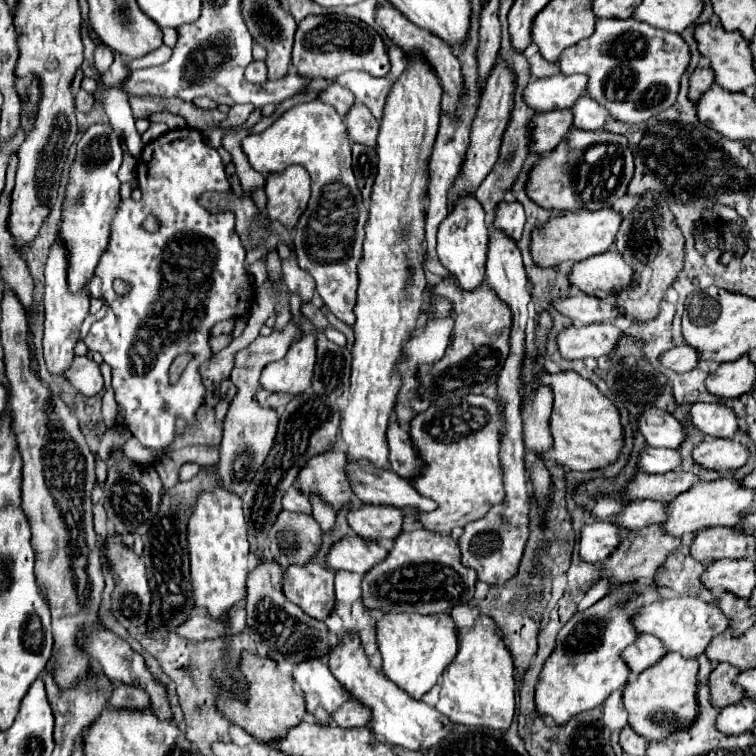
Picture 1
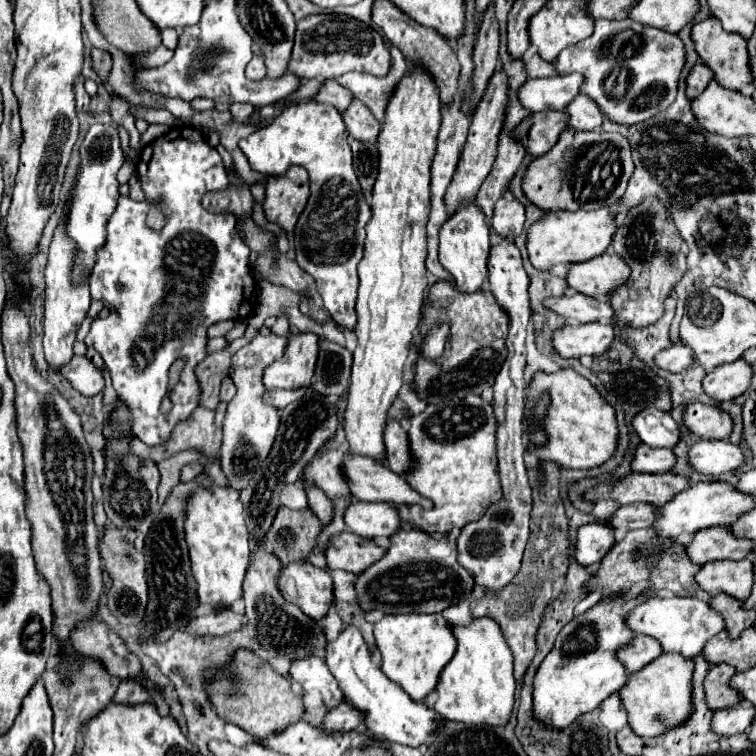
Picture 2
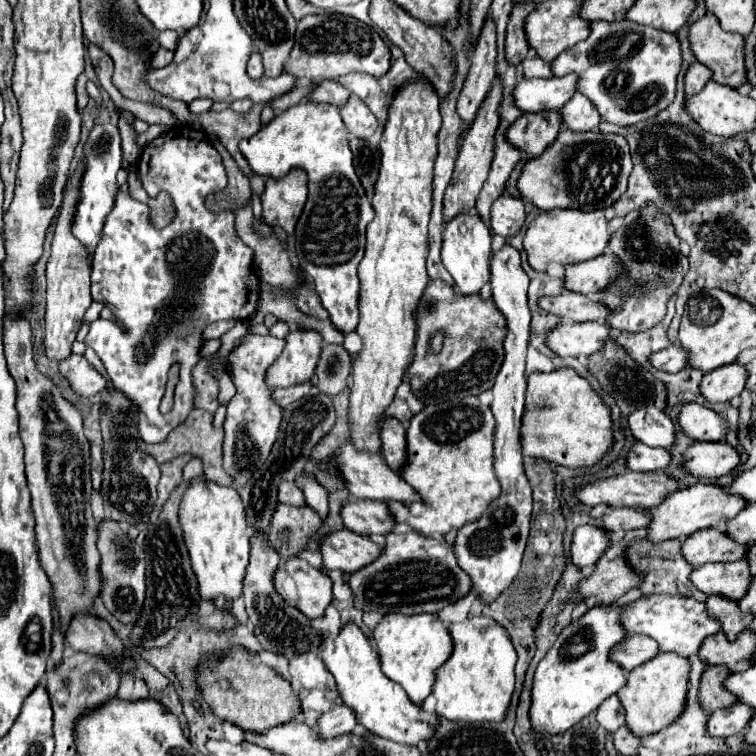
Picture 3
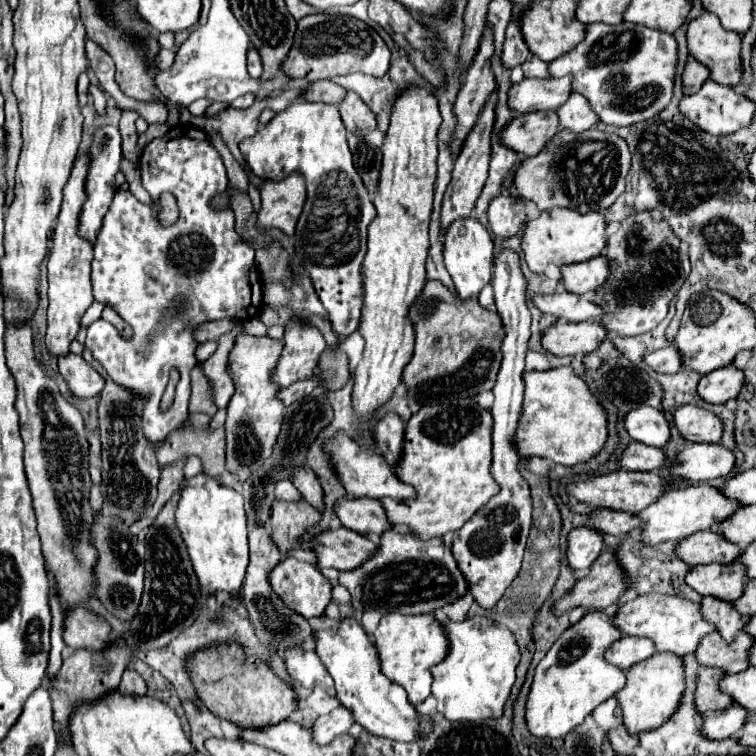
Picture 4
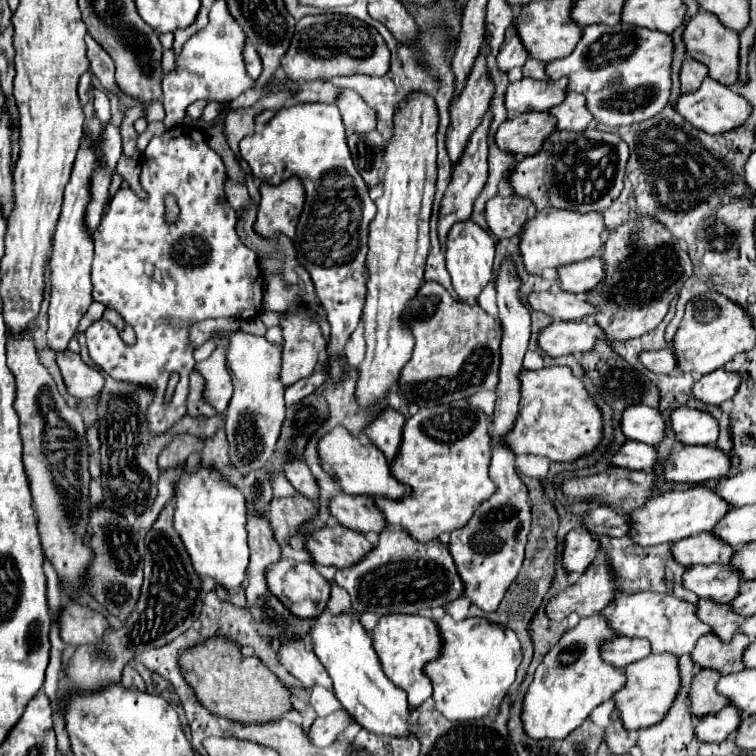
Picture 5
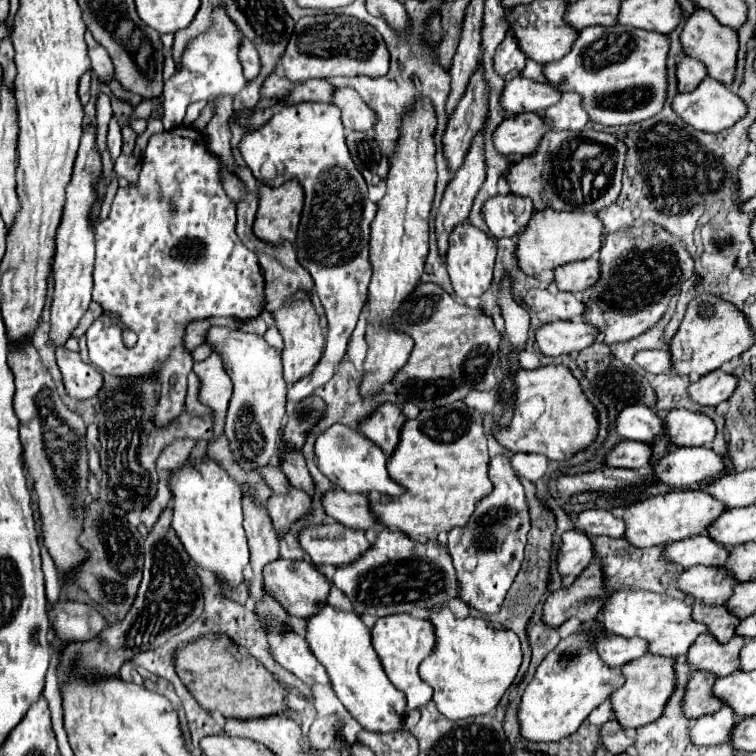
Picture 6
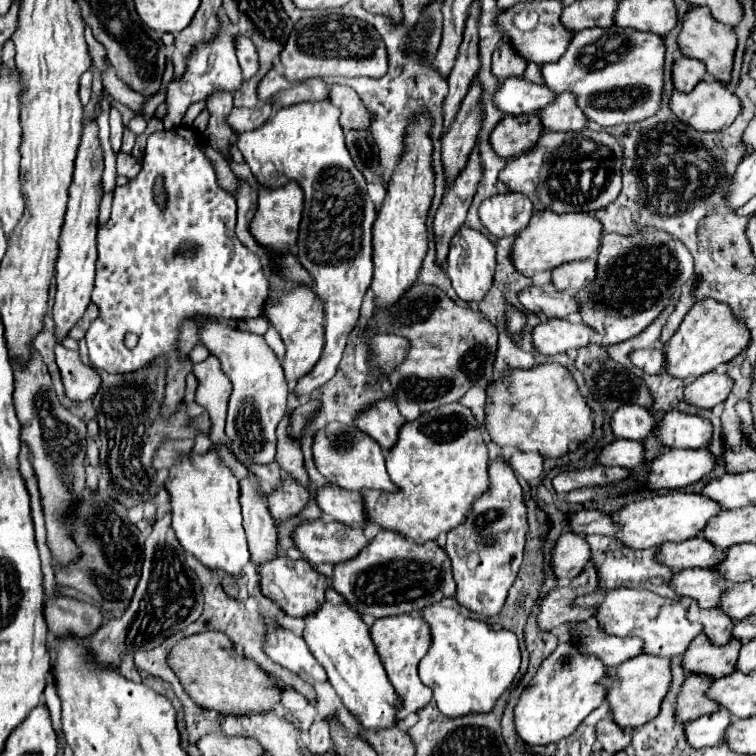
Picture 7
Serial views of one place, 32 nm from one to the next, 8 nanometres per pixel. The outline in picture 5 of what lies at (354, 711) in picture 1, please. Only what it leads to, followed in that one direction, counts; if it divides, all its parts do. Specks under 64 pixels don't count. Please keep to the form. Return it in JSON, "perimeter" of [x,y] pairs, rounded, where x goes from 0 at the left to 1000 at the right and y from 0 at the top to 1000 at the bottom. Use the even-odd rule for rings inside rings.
{"perimeter":[[[455,937],[444,939],[444,942],[434,944],[434,947],[418,950],[413,963],[410,963],[410,979],[418,987],[429,989],[429,987],[439,984],[444,979],[444,974],[452,971],[460,963],[463,955],[466,955],[466,950],[463,950],[463,944]]]}

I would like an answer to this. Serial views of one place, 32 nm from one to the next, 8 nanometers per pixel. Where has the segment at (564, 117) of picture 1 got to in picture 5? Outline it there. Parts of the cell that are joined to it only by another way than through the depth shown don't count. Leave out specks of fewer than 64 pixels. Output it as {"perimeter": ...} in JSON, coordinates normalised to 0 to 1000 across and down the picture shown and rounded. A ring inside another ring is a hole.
{"perimeter":[[[698,148],[669,159],[656,175],[656,190],[677,204],[706,206],[730,175],[735,175],[735,156],[730,151]]]}

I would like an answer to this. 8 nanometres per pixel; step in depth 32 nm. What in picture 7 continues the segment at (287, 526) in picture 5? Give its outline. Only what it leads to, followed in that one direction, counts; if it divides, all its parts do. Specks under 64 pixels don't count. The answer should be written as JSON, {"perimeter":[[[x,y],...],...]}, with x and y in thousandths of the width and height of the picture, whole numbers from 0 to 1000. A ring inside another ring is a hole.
{"perimeter":[[[373,627],[373,632],[376,632],[373,646],[357,651],[354,656],[354,675],[365,693],[373,693],[381,685],[394,683],[410,661],[410,653],[402,643],[392,640],[381,627]]]}

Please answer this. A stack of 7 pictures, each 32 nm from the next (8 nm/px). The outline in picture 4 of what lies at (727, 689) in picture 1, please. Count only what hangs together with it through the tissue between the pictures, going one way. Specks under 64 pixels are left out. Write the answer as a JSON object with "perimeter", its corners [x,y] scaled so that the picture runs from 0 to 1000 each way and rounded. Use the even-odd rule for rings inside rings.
{"perimeter":[[[926,884],[921,905],[921,937],[926,942],[958,939],[971,931],[968,921],[952,913],[952,899],[958,897],[958,892],[960,889],[955,889],[952,884]]]}

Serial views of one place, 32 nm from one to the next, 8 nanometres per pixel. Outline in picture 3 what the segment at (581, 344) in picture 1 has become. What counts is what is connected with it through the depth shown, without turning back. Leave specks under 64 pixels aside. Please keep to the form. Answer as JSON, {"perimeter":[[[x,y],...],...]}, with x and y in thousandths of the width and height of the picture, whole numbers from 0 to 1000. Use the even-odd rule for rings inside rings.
{"perimeter":[[[741,429],[725,442],[725,458],[743,474],[749,471],[783,471],[796,466],[807,450],[807,431],[783,429]]]}

